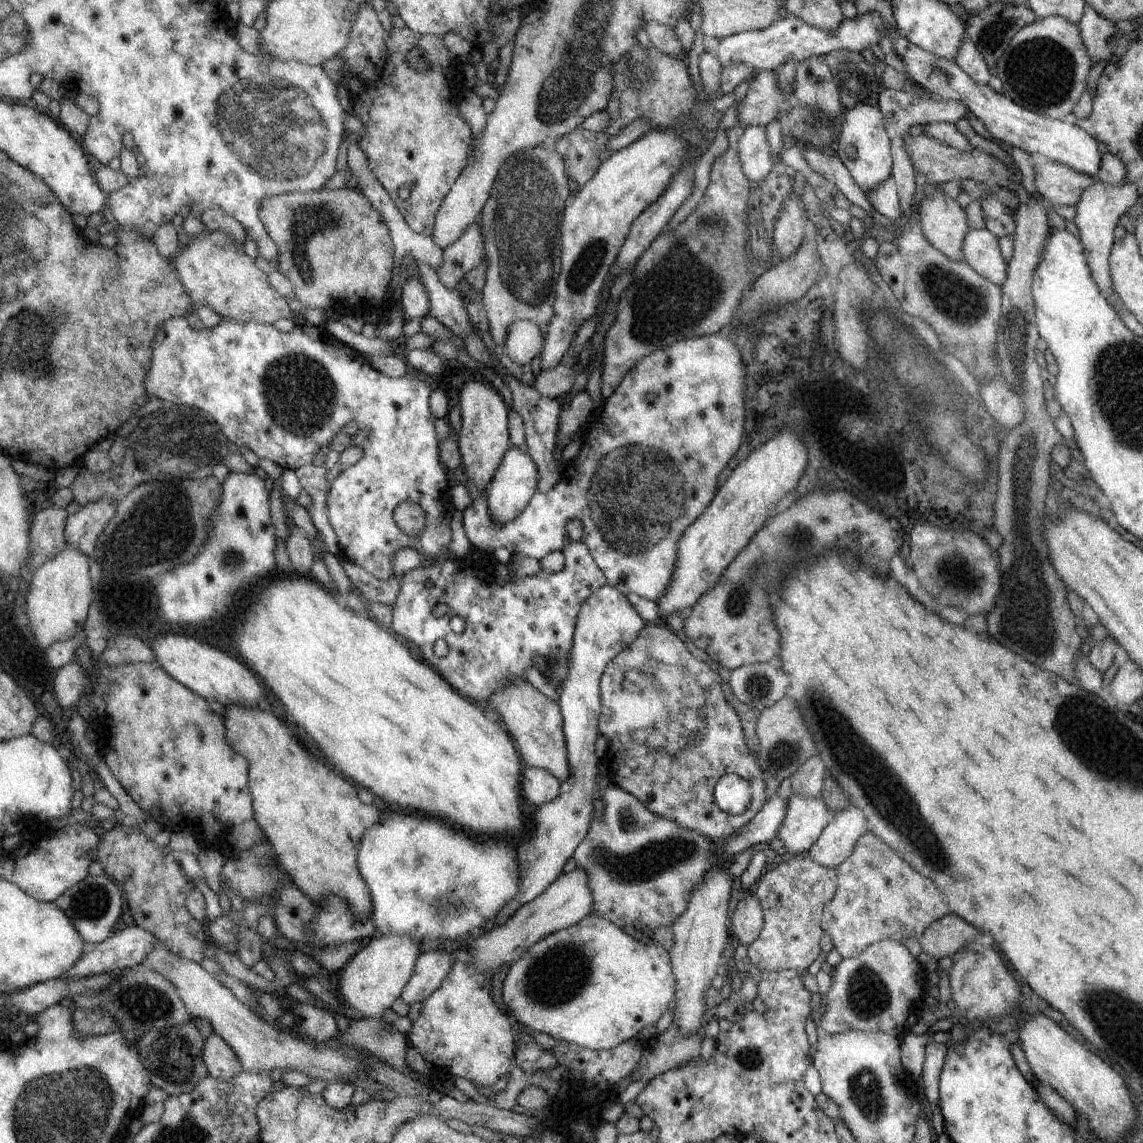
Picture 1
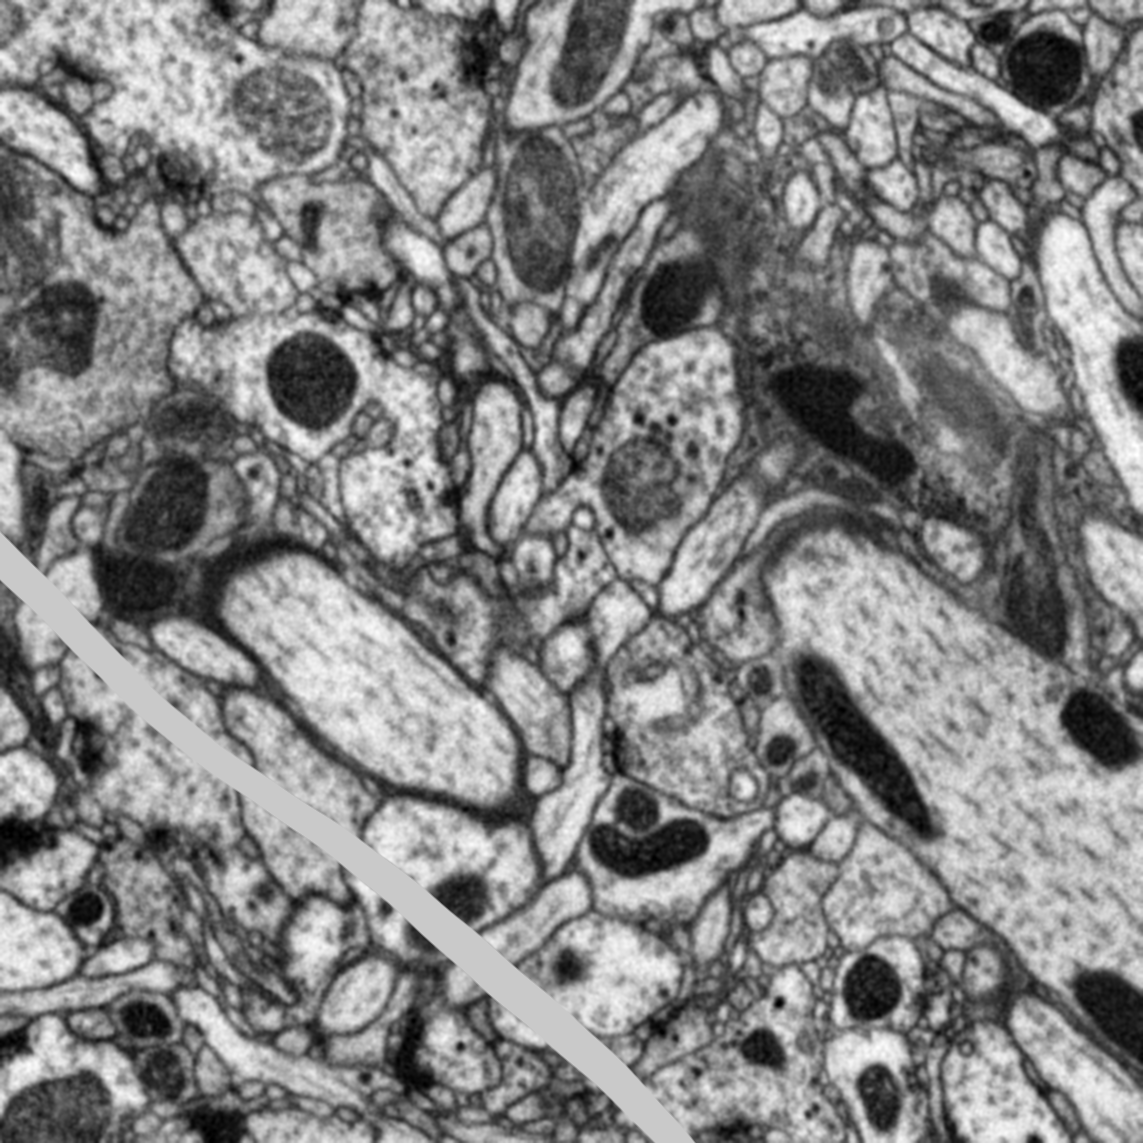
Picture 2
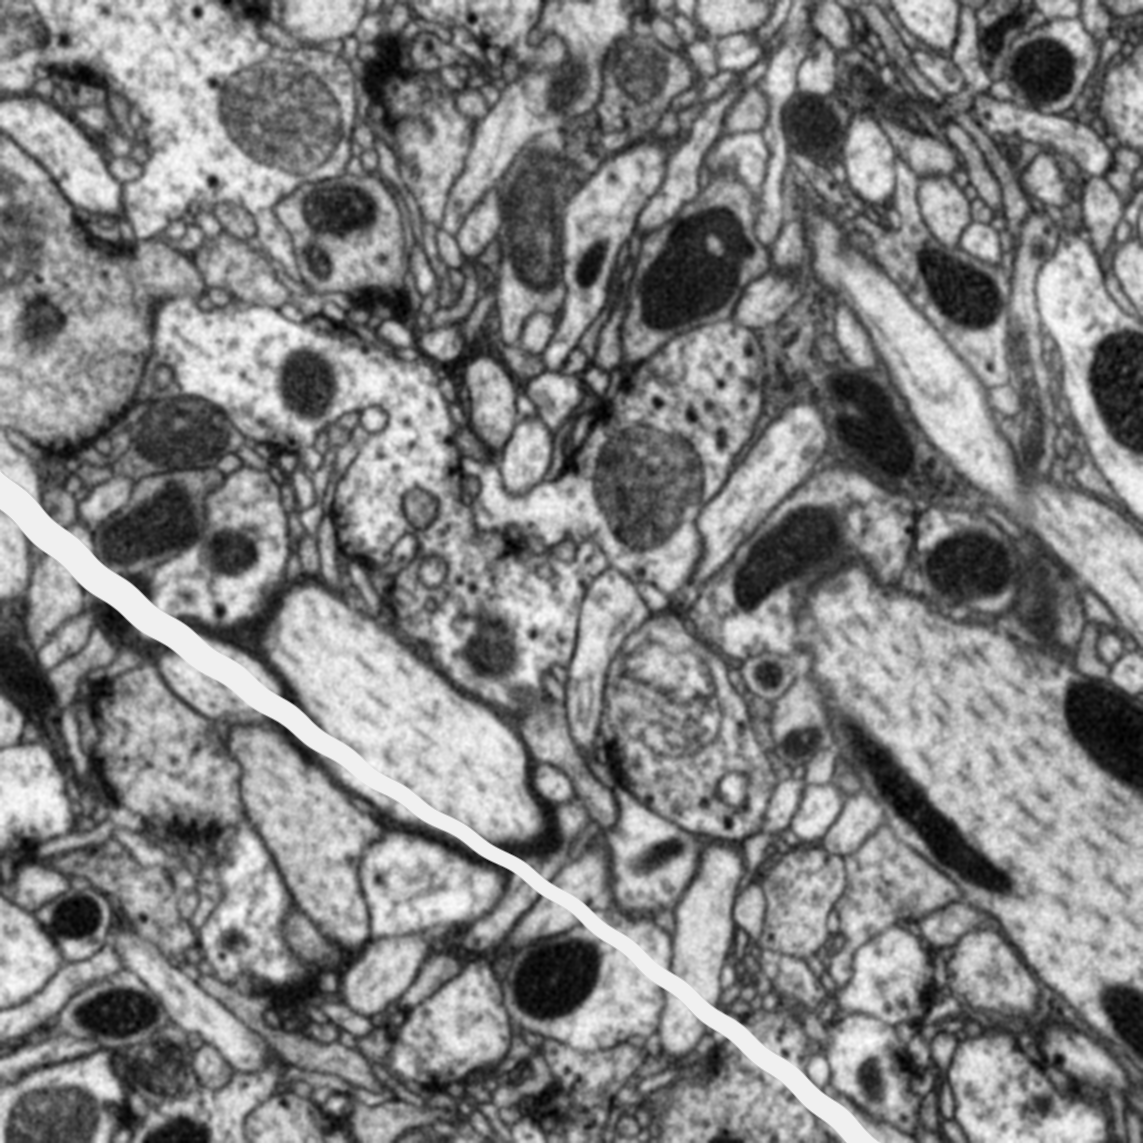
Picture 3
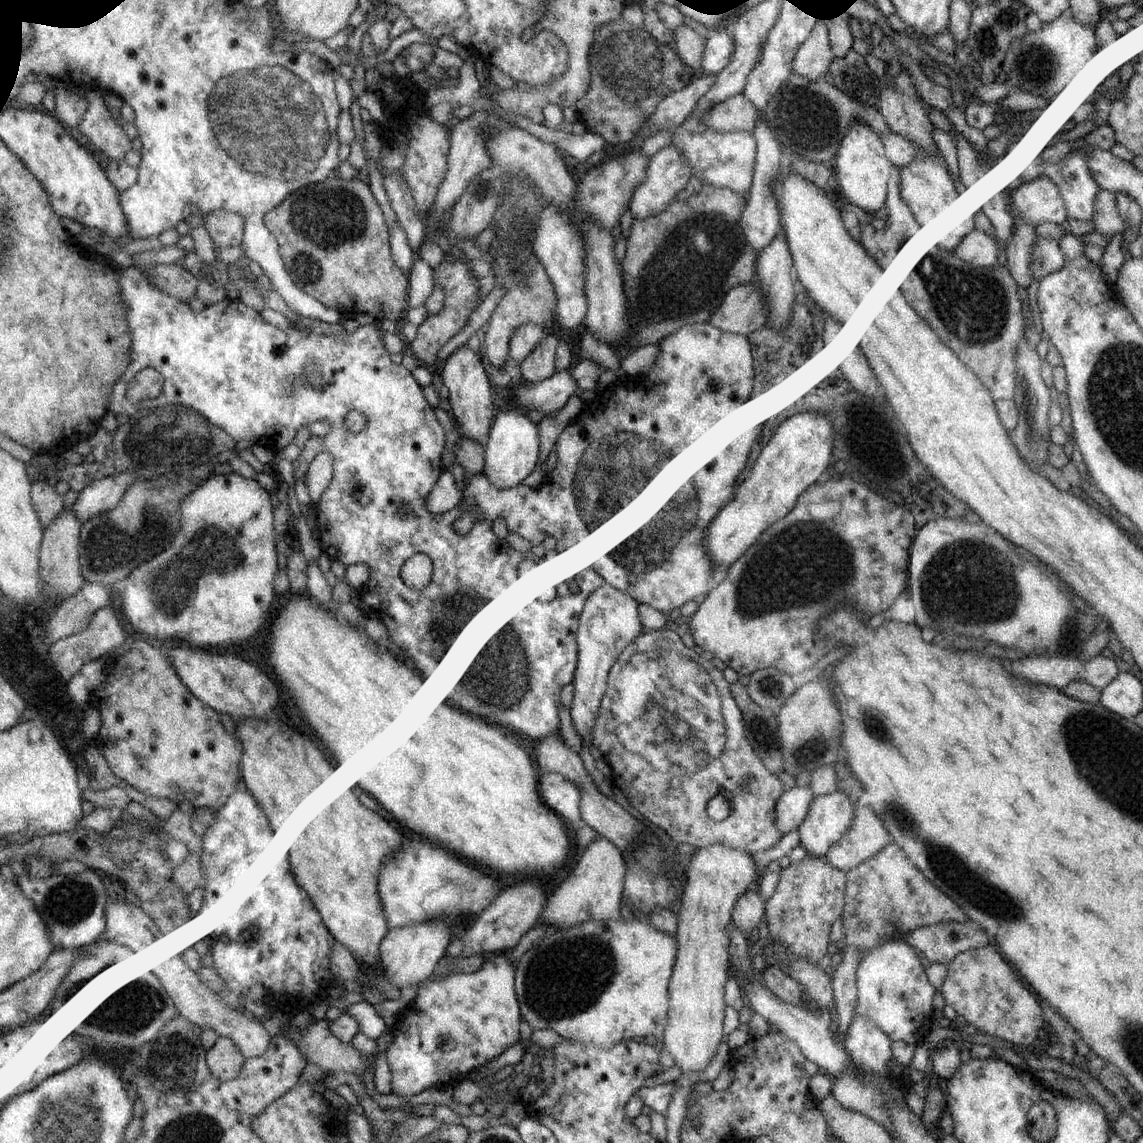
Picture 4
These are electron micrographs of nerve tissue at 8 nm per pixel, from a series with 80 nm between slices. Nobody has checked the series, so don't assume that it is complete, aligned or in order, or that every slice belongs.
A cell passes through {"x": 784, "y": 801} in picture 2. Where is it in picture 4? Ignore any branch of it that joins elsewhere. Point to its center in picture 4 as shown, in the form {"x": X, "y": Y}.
{"x": 830, "y": 817}

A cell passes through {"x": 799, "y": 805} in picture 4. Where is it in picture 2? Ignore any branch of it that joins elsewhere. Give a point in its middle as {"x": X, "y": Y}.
{"x": 647, "y": 855}

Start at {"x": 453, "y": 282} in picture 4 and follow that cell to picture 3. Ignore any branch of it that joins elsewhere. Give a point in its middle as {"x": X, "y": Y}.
{"x": 444, "y": 345}

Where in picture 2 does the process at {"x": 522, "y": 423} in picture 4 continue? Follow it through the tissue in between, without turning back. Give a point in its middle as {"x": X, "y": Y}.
{"x": 522, "y": 489}

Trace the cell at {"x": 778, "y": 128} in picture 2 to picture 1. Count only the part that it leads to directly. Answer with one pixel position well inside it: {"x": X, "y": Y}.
{"x": 755, "y": 159}

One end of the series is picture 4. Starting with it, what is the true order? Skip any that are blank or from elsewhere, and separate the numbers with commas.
4, 3, 1, 2

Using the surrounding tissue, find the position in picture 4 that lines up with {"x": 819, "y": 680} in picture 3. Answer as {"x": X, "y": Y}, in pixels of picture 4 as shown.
{"x": 816, "y": 696}

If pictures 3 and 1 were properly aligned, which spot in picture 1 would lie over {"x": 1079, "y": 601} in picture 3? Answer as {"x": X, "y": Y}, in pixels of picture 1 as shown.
{"x": 1070, "y": 613}

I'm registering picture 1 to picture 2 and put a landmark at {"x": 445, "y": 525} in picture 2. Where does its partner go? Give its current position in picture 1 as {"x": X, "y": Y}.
{"x": 435, "y": 536}

